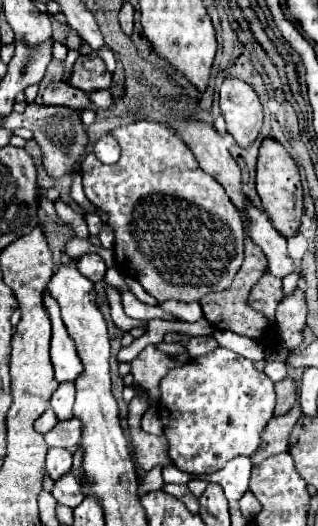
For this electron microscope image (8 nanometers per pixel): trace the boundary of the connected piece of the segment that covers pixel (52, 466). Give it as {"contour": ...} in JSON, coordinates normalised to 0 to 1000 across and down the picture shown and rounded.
{"contour":[[[154,852],[148,856],[148,897],[167,913],[179,913],[192,901],[211,901],[223,894],[230,863],[211,852]]]}

